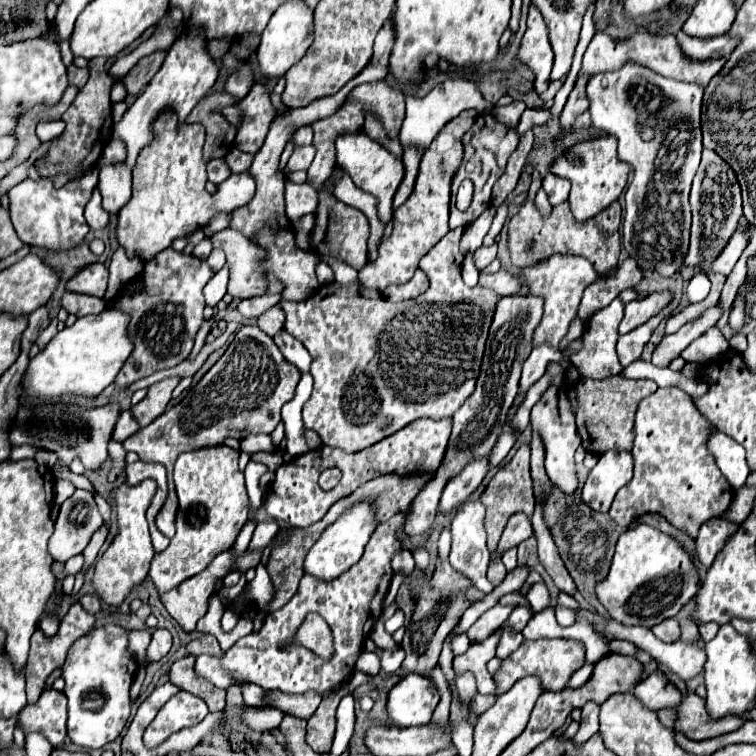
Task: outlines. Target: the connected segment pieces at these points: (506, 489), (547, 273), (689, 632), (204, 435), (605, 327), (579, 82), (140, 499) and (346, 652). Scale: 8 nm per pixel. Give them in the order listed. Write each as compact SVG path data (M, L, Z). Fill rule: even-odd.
M520 445L520 449L516 451L514 459L510 459L504 467L498 469L498 473L492 477L492 481L488 483L486 491L482 493L482 503L486 507L486 519L484 519L484 529L488 533L488 549L490 549L490 567L488 567L488 579L494 585L500 585L506 577L506 569L500 561L500 557L496 557L496 545L500 541L500 533L504 531L504 525L508 521L510 515L524 511L526 515L532 515L535 508L535 499L532 497L532 479L530 479L530 447L528 445Z
M552 255L550 259L542 261L540 265L524 269L524 281L528 283L530 293L542 295L546 299L542 323L538 325L538 329L534 333L534 345L550 343L550 345L558 347L558 343L566 335L572 319L576 317L584 287L598 279L600 279L600 275L594 271L594 267L586 259L578 259L574 255Z
M690 601L690 603L688 603L686 607L682 607L682 611L678 613L678 619L680 619L680 629L682 629L682 639L684 639L684 641L696 641L696 639L700 637L696 623L694 623L692 619L688 619L690 611L692 611L692 605L694 605L694 601Z
M244 325L218 363L192 387L184 401L156 417L150 425L124 441L126 451L138 453L144 463L162 463L168 469L168 497L156 515L156 527L168 539L174 537L174 519L178 509L173 468L176 457L184 451L216 447L226 437L242 439L252 433L270 435L280 423L280 409L294 397L300 371L284 359L274 339L256 325Z
M616 297L608 307L596 311L584 325L584 335L582 335L582 349L572 355L574 367L578 369L580 377L584 379L604 379L610 375L618 375L622 371L616 355L616 341L618 341L618 325L624 315L624 303Z
M580 75L576 79L576 85L568 97L568 103L562 111L562 125L566 127L566 131L570 131L570 125L574 123L576 115L586 111L586 83L588 83L590 75Z
M146 479L136 487L128 487L126 483L114 491L116 501L116 513L118 513L118 535L112 541L112 545L106 549L106 553L96 563L94 571L94 587L102 601L108 605L120 605L132 587L140 585L144 577L148 575L150 561L154 557L150 533L148 533L148 521L146 521L146 509L156 493L156 483Z
M396 515L390 521L380 523L366 545L362 559L354 563L340 577L330 582L323 582L304 574L296 595L282 609L268 613L258 633L250 633L242 637L240 641L236 641L234 647L230 647L220 657L200 655L194 667L196 675L212 681L220 689L228 689L232 685L242 685L242 683L254 683L264 689L278 689L282 693L316 691L322 695L342 685L354 671L354 663L362 651L364 639L368 637L376 617L382 611L382 601L392 579L390 557L402 549L400 541L396 539L396 531L404 525L404 519L406 519L404 515ZM310 611L318 613L332 629L334 647L336 647L332 661L324 661L304 647L280 649L282 643L294 637L296 629L300 627L300 621L304 621L306 613Z

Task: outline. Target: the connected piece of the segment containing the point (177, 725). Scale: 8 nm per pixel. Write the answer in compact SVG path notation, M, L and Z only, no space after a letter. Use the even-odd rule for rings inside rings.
M178 691L154 717L144 733L146 747L156 747L166 741L172 733L198 725L208 715L208 707L200 697L194 697L186 691Z

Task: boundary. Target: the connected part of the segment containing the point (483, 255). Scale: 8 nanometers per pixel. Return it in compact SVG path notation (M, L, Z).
M496 243L492 247L480 247L476 253L474 253L474 261L476 261L476 267L478 269L484 269L488 267L492 261L496 259Z

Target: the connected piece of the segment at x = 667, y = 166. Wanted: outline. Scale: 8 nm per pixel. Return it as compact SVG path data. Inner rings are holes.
M626 63L618 71L592 75L588 83L588 99L590 99L590 115L592 125L604 133L618 137L618 157L634 167L632 183L626 189L626 209L622 221L622 245L630 253L632 259L642 269L652 269L664 277L674 275L688 251L690 237L690 183L700 165L702 153L702 131L700 131L700 105L702 105L704 89L698 85L680 83L674 79L660 77L658 73L642 67L638 63ZM636 123L644 127L652 127L656 137L652 141L642 141Z

